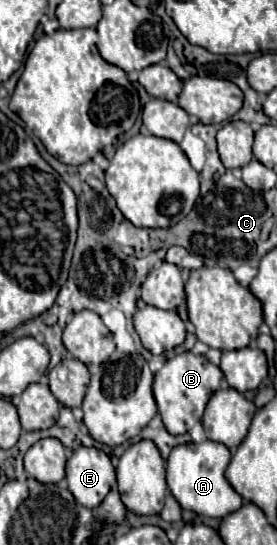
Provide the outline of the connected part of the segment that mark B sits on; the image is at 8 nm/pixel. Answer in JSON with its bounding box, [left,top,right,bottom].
[153,352,223,436]

